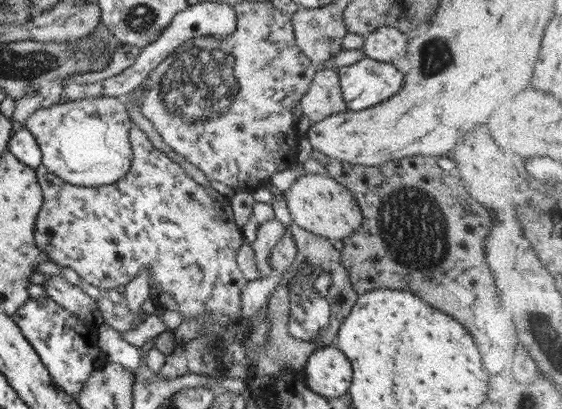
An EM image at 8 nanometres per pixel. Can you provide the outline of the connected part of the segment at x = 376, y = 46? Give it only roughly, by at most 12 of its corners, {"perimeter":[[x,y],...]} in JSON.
{"perimeter":[[389,26],[369,33],[363,55],[390,63],[406,55],[406,35]]}

